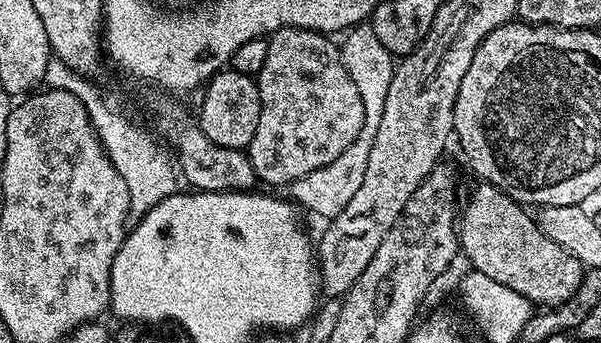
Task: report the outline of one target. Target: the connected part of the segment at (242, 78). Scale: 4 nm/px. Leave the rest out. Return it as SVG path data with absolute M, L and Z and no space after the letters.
M224 69L212 75L205 84L207 92L203 95L203 104L197 111L199 128L213 141L213 145L221 145L230 151L241 151L247 148L253 141L253 133L257 133L257 121L261 121L261 93L259 84L252 76L245 73L237 73L230 69Z

